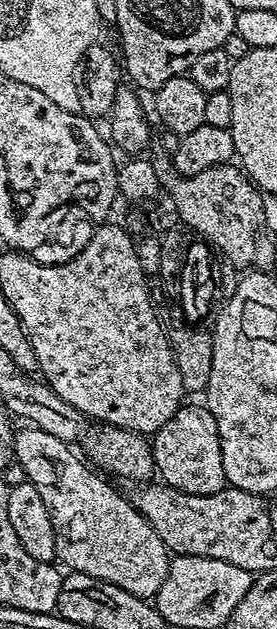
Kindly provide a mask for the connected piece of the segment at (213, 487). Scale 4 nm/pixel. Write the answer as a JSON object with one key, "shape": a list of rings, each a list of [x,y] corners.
{"shape":[[[183,405],[151,436],[153,465],[160,482],[192,495],[210,495],[225,488],[223,449],[213,414],[204,405]]]}

